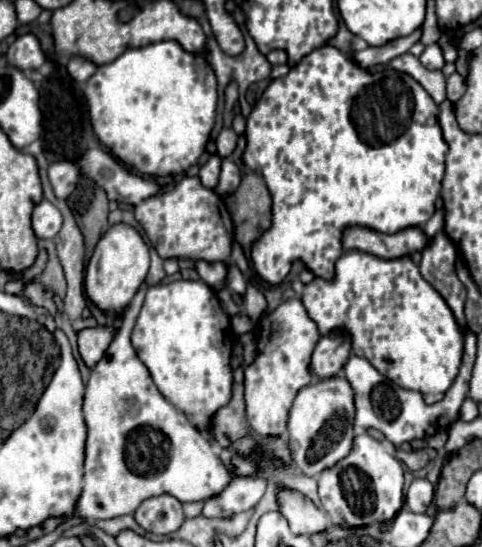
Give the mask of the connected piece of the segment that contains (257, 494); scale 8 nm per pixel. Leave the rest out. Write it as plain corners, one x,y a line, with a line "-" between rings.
238,477
236,483
230,481
230,485
224,489
224,493
220,493
220,497
212,497
204,501
202,515
214,517
214,515
232,515
246,511
262,499
266,485
268,485
266,479

